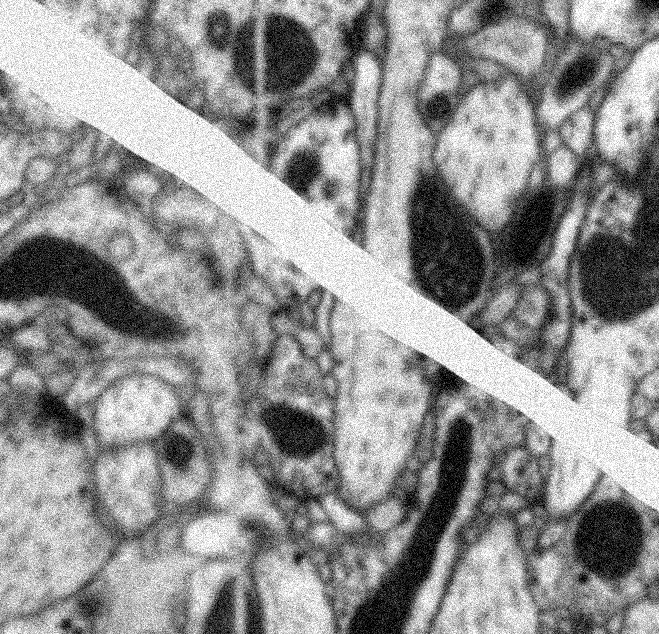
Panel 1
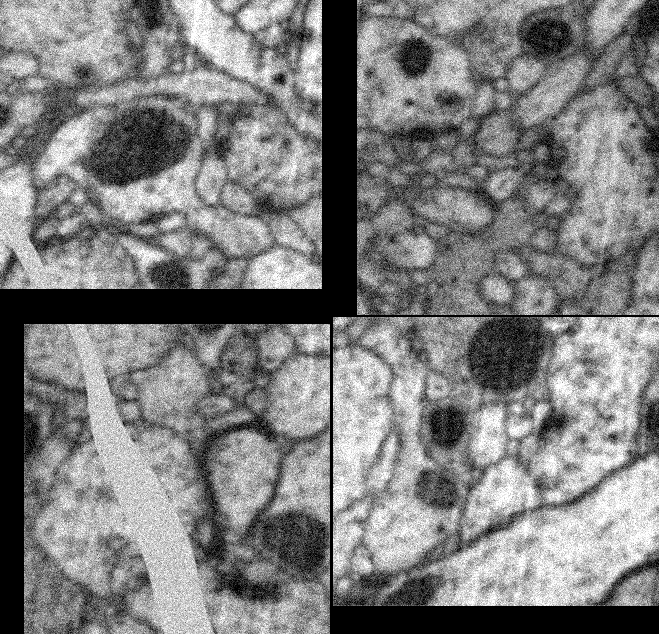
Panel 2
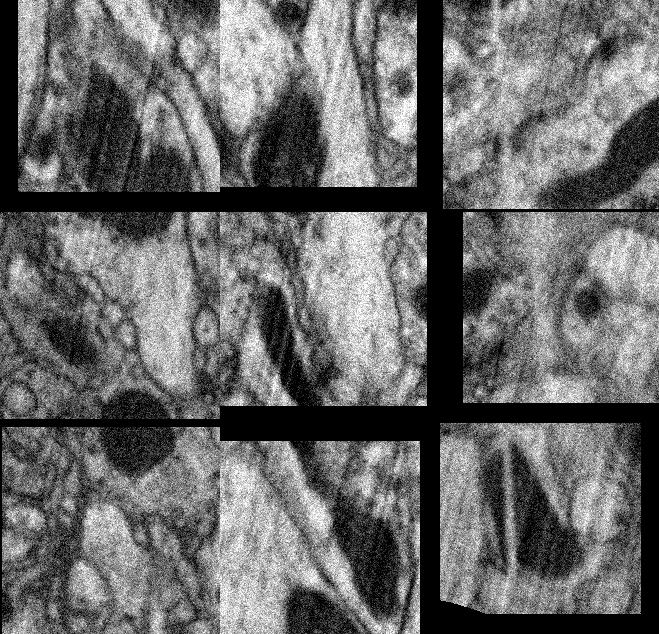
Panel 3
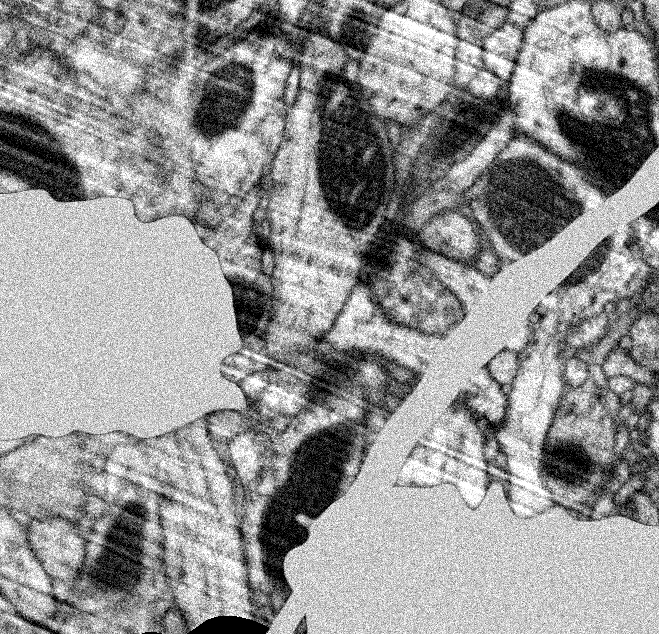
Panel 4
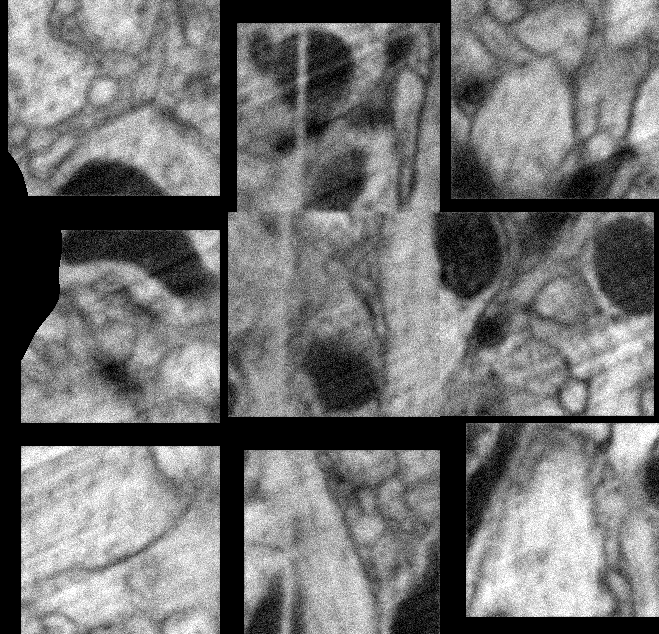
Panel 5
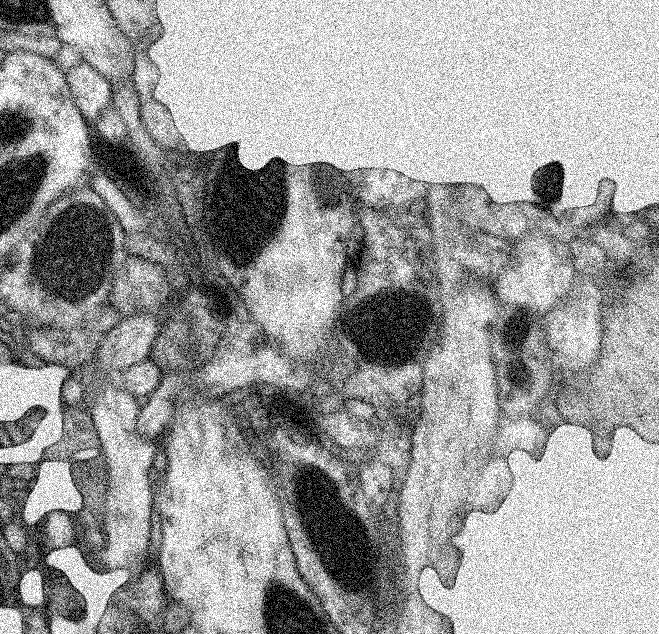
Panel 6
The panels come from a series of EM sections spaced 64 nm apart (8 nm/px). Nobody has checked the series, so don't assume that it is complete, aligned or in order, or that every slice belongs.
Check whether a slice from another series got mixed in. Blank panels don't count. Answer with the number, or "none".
2

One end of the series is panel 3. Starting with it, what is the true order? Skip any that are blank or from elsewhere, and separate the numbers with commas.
3, 1, 5, 4, 6

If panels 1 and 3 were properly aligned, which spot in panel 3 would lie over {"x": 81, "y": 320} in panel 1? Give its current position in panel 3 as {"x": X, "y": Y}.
{"x": 658, "y": 182}

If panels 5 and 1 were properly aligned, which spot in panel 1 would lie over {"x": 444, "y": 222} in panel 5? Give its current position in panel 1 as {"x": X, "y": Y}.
{"x": 427, "y": 231}

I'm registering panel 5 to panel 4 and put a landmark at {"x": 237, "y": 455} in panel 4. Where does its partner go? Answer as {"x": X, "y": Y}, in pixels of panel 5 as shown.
{"x": 376, "y": 553}

